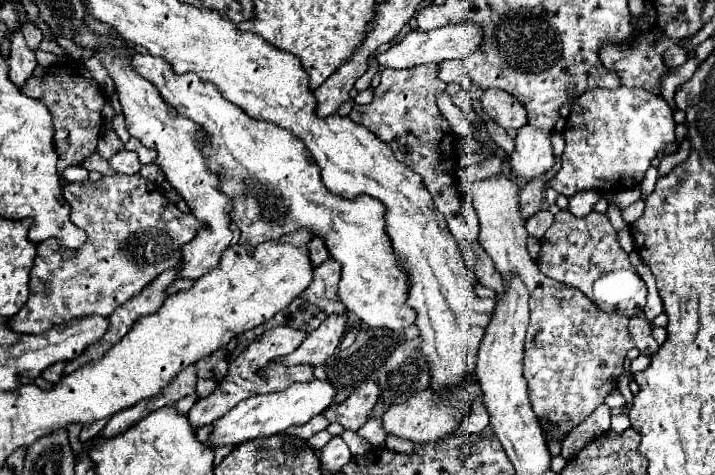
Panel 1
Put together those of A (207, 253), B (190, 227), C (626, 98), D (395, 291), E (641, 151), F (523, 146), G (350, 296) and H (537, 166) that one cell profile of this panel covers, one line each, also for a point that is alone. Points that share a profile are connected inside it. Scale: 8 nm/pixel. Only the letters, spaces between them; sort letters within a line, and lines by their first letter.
A
B
C E
D G
F H

